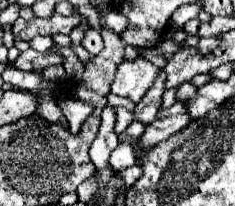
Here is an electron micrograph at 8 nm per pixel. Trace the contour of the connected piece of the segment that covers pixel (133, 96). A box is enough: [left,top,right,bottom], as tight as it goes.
[111,58,159,102]

